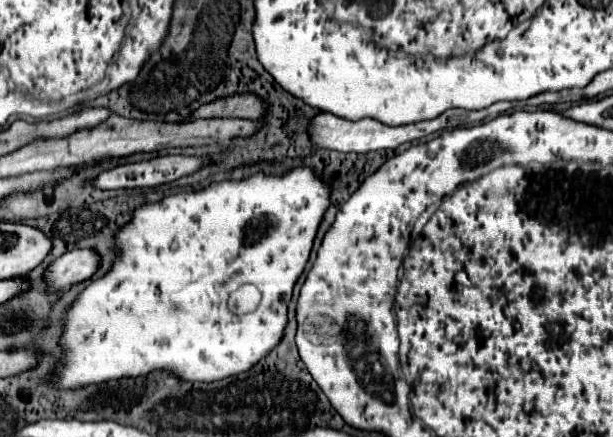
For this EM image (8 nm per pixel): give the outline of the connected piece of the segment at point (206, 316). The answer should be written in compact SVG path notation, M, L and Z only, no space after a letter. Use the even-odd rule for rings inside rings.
M299 166L293 168L281 176L277 174L265 174L257 172L245 180L223 180L223 182L211 182L211 186L197 190L197 192L179 192L173 196L167 196L153 204L141 204L133 210L133 216L127 224L119 226L113 234L113 246L115 246L115 260L111 262L109 272L105 272L101 278L91 280L87 288L83 288L77 298L65 308L65 314L61 318L61 334L59 334L59 346L63 350L63 358L55 364L51 372L47 372L45 378L39 380L39 384L49 384L55 390L83 390L93 384L109 382L109 380L123 380L123 378L143 378L151 372L165 372L175 376L179 382L217 382L225 380L229 376L237 376L241 372L251 370L257 362L261 362L283 338L285 326L287 326L287 308L293 296L293 286L297 284L299 276L303 274L309 256L311 246L317 236L317 228L331 204L331 184L325 180L321 172L315 172L313 168ZM243 284L255 284L263 296L263 302L257 306L257 310L249 314L235 314L229 310L227 300L233 290L237 290Z

